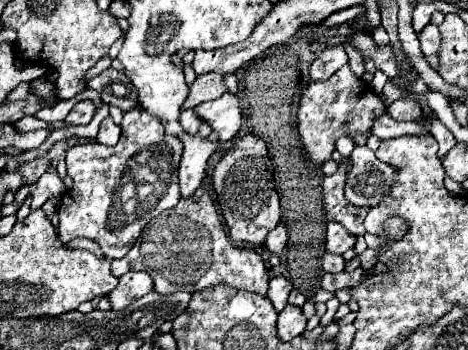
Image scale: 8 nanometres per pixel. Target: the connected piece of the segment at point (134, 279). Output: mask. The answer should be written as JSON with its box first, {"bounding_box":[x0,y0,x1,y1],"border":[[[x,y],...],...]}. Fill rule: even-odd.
{"bounding_box":[109,271,153,311],"border":[[[129,271],[119,279],[119,285],[115,291],[109,293],[111,305],[115,311],[127,309],[135,299],[141,299],[153,291],[153,279],[145,271]]]}

